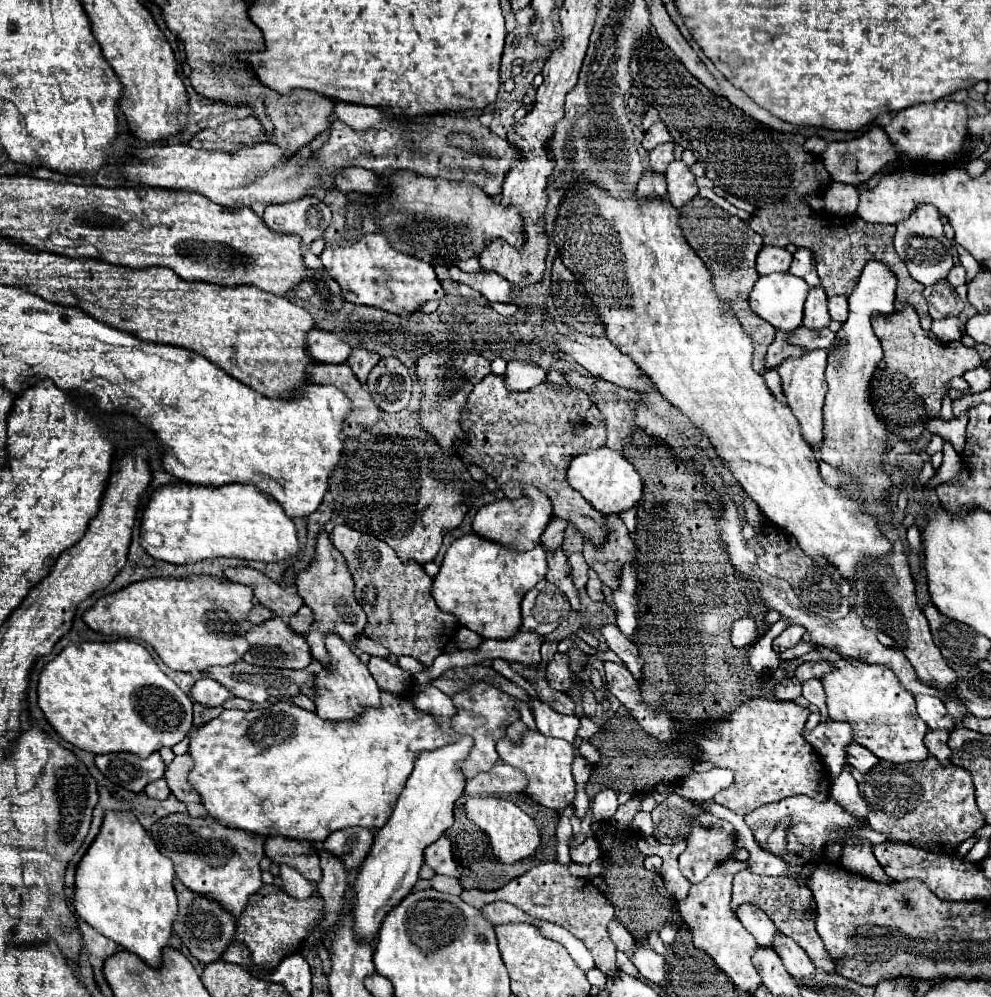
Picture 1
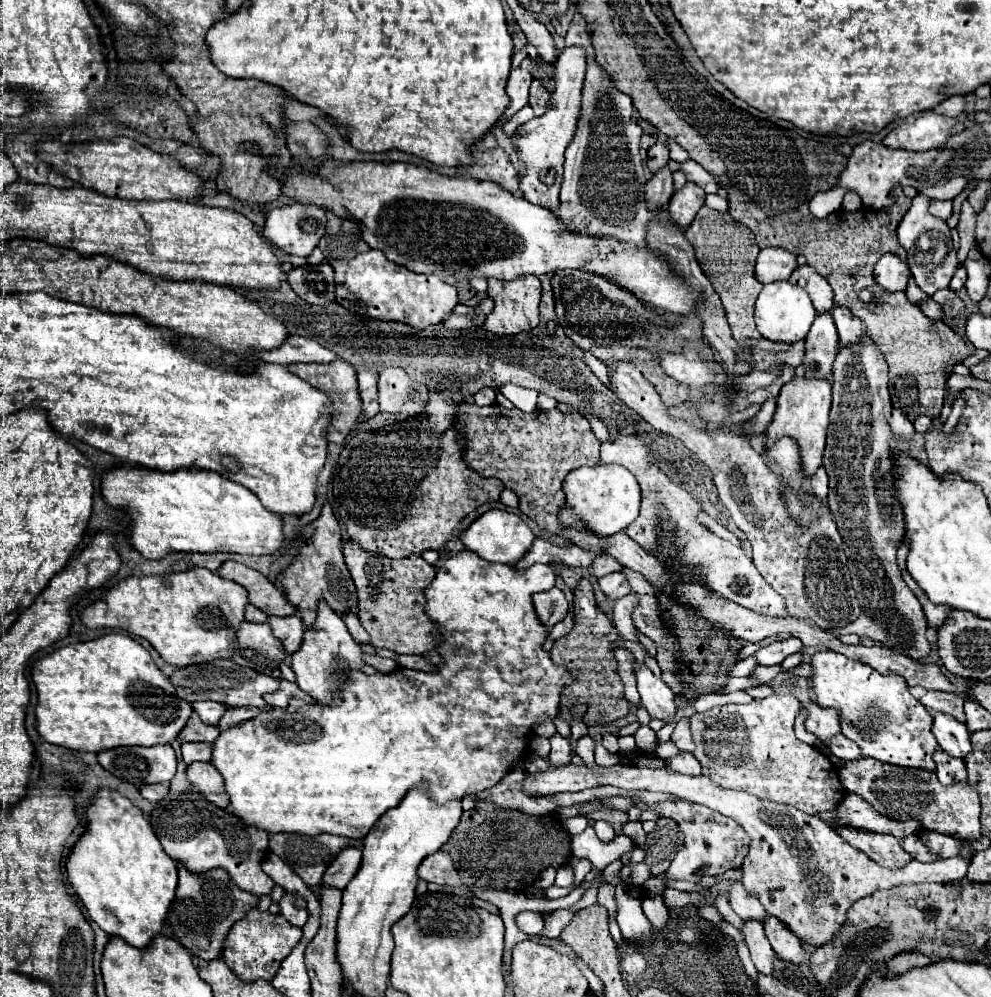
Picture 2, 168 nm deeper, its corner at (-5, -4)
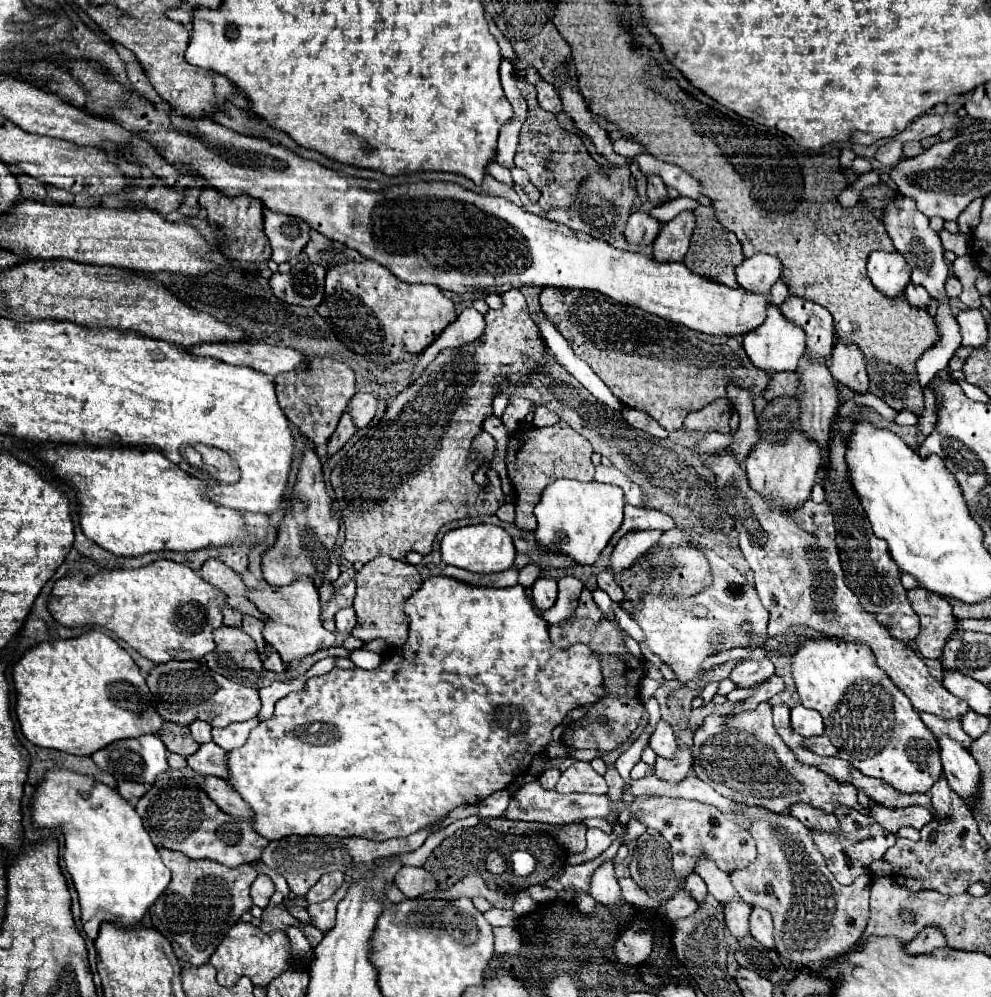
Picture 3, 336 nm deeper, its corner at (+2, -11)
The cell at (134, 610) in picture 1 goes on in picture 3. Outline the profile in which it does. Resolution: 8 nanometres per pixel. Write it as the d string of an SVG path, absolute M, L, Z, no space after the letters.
M159 559L147 567L133 569L133 571L111 571L111 573L97 573L93 577L71 575L63 577L55 583L49 611L65 627L85 627L85 625L99 625L111 629L119 639L127 641L133 649L137 649L143 657L151 659L155 665L167 663L173 659L181 661L199 661L207 653L215 649L213 631L223 625L223 607L227 607L225 593L215 589L201 575L187 565Z

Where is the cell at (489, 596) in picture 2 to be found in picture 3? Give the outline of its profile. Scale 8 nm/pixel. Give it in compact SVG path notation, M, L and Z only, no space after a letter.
M431 577L407 599L405 613L409 617L409 641L401 647L401 653L393 653L389 659L381 661L377 669L339 669L333 667L329 673L311 677L305 683L303 693L289 693L275 705L275 715L261 721L249 735L247 743L239 749L227 753L227 783L249 803L253 811L253 829L265 839L275 841L289 835L317 835L317 837L365 837L373 841L385 841L391 837L407 837L435 817L453 811L459 805L479 803L491 793L505 789L513 783L531 763L531 759L541 753L553 739L551 731L565 719L565 715L587 703L595 703L603 697L603 679L597 655L587 645L573 645L569 649L557 649L549 641L547 621L539 617L533 601L527 599L523 585L513 585L505 589L497 587L477 587L451 577Z

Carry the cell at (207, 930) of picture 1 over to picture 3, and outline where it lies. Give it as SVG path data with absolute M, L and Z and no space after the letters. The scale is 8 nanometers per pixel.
M159 847L163 863L171 869L171 883L163 895L149 909L153 927L169 939L177 959L203 965L215 953L225 933L239 921L239 917L253 907L249 887L257 877L253 865L241 865L239 869L229 869L215 861L193 861L183 853L167 851Z

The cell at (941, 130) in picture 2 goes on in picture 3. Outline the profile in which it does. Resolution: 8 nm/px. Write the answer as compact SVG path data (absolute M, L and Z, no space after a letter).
M889 139L887 143L883 143L877 153L875 153L875 159L879 163L883 163L885 167L891 167L895 165L899 159L903 159L903 143L899 139Z

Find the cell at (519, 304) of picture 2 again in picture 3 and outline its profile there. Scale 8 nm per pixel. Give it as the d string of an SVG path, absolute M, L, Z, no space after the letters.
M519 289L503 293L501 299L503 307L499 311L487 311L485 315L487 327L483 335L475 343L441 351L413 385L389 399L385 417L373 425L367 435L359 437L331 471L331 487L345 523L343 557L347 561L367 563L381 555L405 559L409 551L427 555L431 553L437 531L445 523L467 515L493 515L505 501L501 485L481 487L473 481L477 463L469 459L469 447L481 431L483 421L493 413L491 401L497 395L497 383L503 379L519 383L521 375L543 365L543 339Z

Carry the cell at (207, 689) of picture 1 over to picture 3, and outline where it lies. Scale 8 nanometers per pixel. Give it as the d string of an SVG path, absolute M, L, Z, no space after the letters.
M193 721L189 725L189 729L191 729L191 735L197 743L203 745L203 743L211 741L211 725L207 725L207 721Z

